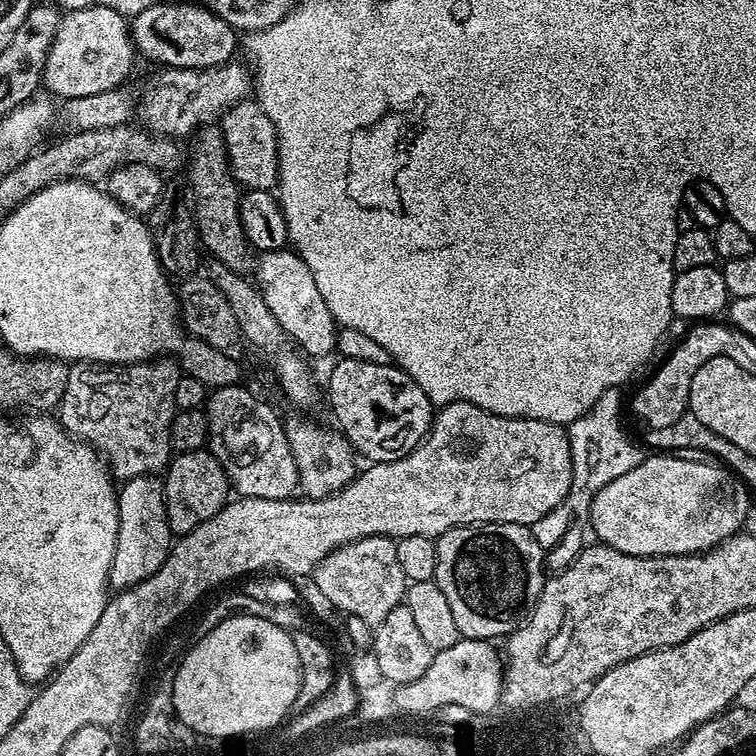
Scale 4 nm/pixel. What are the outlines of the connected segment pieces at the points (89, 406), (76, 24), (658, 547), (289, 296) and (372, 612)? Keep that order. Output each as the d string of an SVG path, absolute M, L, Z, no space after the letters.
M153 358L145 360L142 364L119 366L76 362L69 367L66 390L58 405L60 424L63 428L70 429L71 435L76 439L93 445L104 457L117 481L123 482L130 478L163 473L173 459L172 419L176 417L178 411L174 402L174 389L178 387L182 369L175 359L160 359Z
M106 6L65 11L60 17L58 34L54 34L54 42L46 54L42 84L53 92L53 97L60 96L64 100L109 92L127 81L124 79L132 72L132 56L134 45L130 24L122 14Z
M648 454L645 455L642 463L634 466L634 470L629 470L627 474L622 474L622 478L614 478L609 485L603 486L602 489L598 490L592 502L590 528L592 532L593 530L596 531L595 539L599 543L607 544L609 548L618 550L622 554L630 554L631 556L690 556L716 547L723 540L729 540L729 538L737 535L743 529L746 512L750 507L748 495L750 495L750 492L744 481L735 472L721 466L719 463L709 462L704 458L689 458L684 454Z
M287 247L276 252L265 252L259 257L255 272L254 280L262 298L266 298L266 307L270 309L270 314L274 314L274 318L278 318L278 326L286 330L293 345L309 357L324 356L328 351L331 353L336 347L338 325L330 314L330 306L326 306L326 301L314 283L310 266L302 262L300 255Z
M370 536L350 542L322 558L314 578L337 613L357 616L375 626L402 603L406 596L406 577L402 562L398 562L396 545L391 536Z

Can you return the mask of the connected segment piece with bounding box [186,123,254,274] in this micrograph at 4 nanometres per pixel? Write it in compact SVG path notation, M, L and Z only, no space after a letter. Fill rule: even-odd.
M215 123L205 124L195 133L192 142L192 153L189 156L187 153L186 156L189 184L187 187L190 189L190 203L194 209L196 229L200 235L203 251L219 264L230 266L230 270L241 274L247 273L253 267L254 252L248 247L248 239L244 237L242 230L240 221L242 188L236 183L228 165L224 136Z

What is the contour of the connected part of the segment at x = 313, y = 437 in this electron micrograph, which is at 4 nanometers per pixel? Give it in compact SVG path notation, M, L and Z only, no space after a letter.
M300 420L297 424L289 423L286 428L290 450L298 466L299 491L314 500L342 490L358 475L357 453L344 433L332 428L327 428L316 420Z

